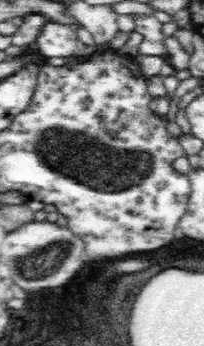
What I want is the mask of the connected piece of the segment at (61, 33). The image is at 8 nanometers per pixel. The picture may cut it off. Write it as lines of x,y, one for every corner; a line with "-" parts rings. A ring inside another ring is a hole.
56,22
46,23
38,44
34,48
38,48
38,57
42,59
48,58
70,58
75,56
77,44
77,32
71,30
69,25
59,24

